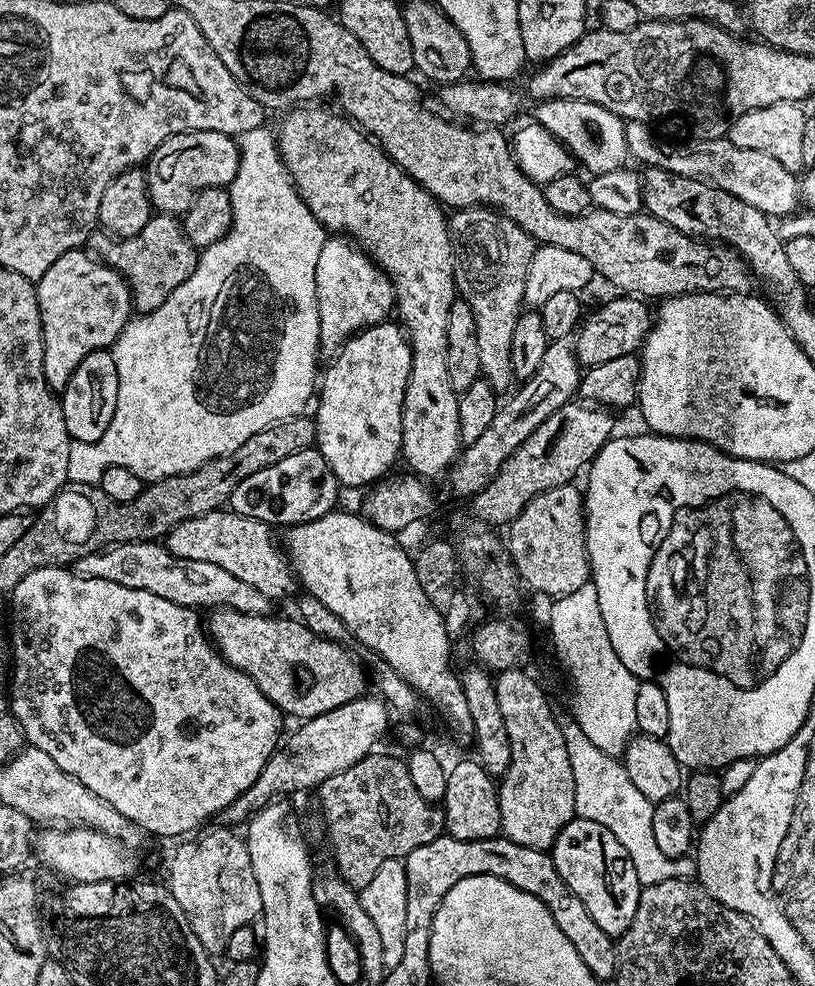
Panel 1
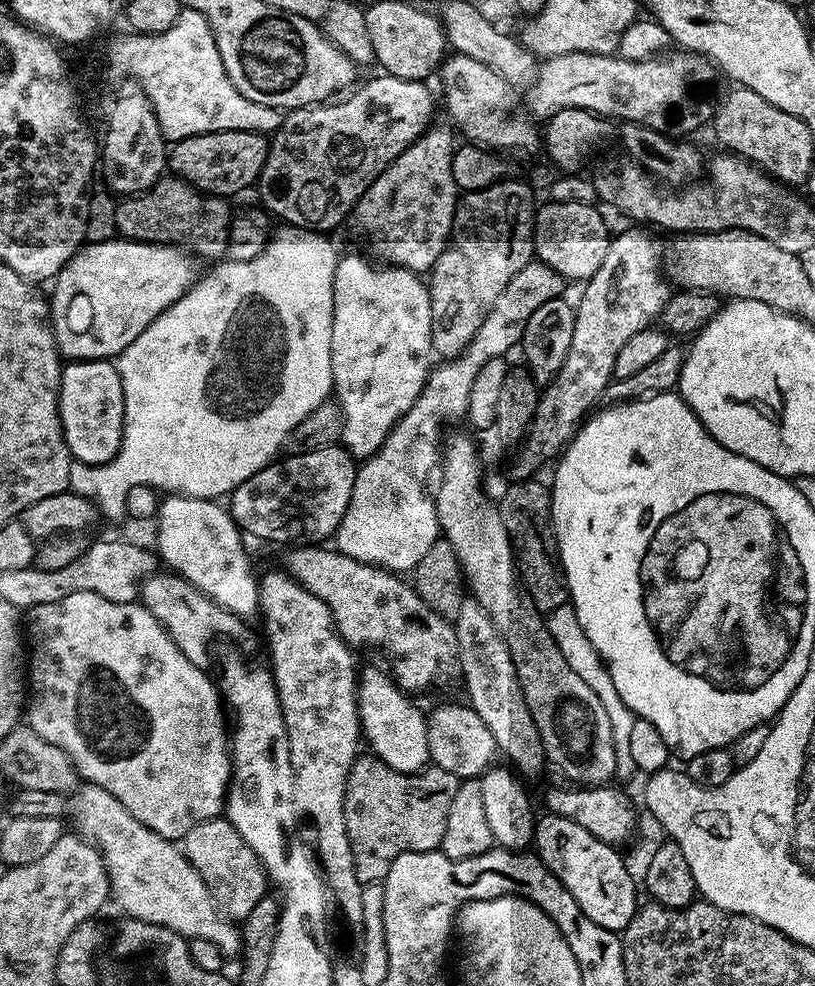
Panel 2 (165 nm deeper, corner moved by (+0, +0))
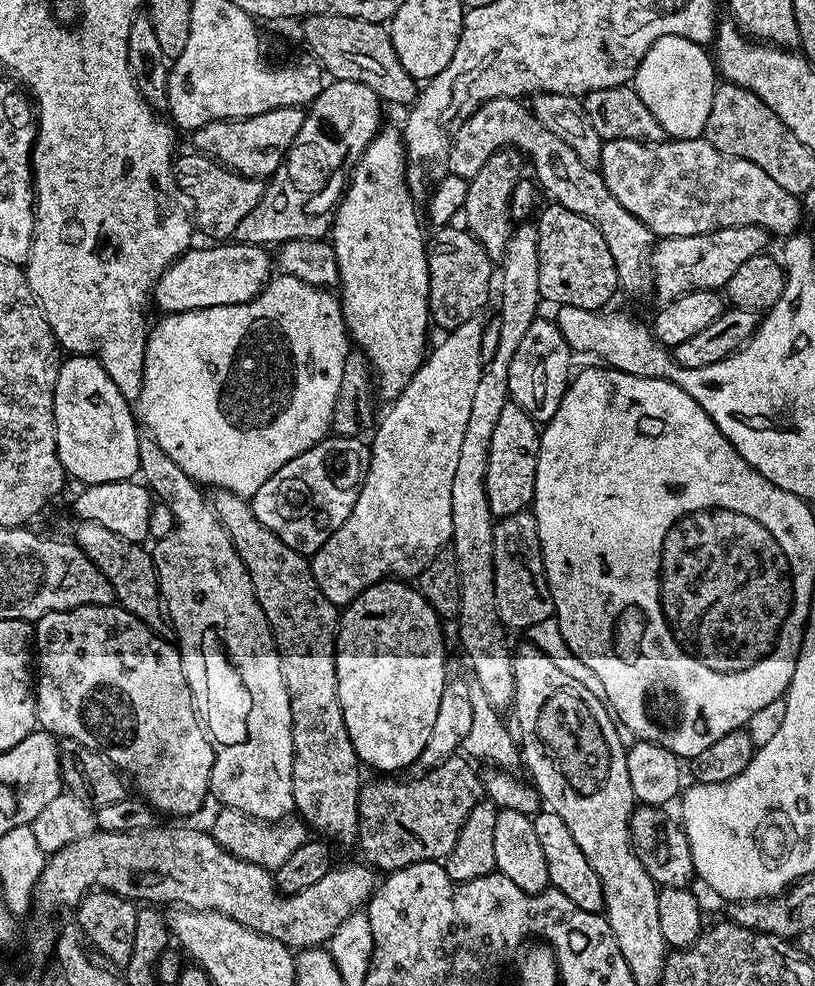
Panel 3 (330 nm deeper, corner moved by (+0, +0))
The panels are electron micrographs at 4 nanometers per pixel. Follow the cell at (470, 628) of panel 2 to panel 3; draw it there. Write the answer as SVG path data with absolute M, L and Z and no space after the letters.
M520 222L513 227L512 237L498 268L498 288L499 284L498 351L494 358L484 361L480 370L478 386L474 389L470 405L470 418L466 422L466 434L462 438L462 447L458 449L458 467L454 470L454 483L450 490L450 551L458 562L460 644L472 663L472 672L476 675L475 687L486 693L490 706L504 714L514 702L514 670L512 652L504 637L506 629L500 620L494 598L494 517L486 498L486 462L490 454L490 438L494 438L494 425L502 414L502 406L510 403L510 362L514 362L518 345L526 330L530 330L538 318L539 312L536 311L542 307L538 286L538 230L535 223Z

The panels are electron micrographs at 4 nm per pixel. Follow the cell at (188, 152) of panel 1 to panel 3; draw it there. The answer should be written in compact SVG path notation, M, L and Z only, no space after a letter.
M283 108L270 110L266 114L254 114L254 118L210 122L191 133L192 144L200 156L209 156L212 160L217 160L231 172L243 176L267 178L284 163L294 138L298 138L304 114L304 108Z

